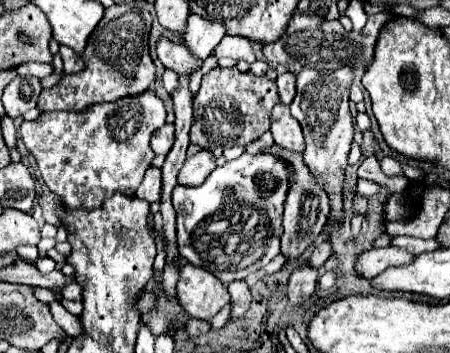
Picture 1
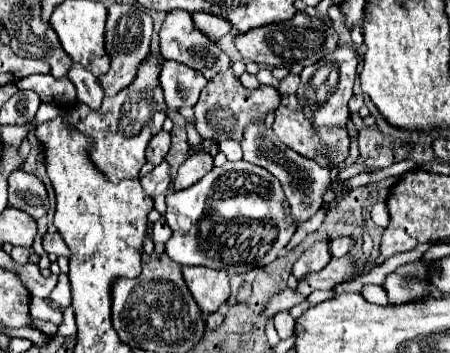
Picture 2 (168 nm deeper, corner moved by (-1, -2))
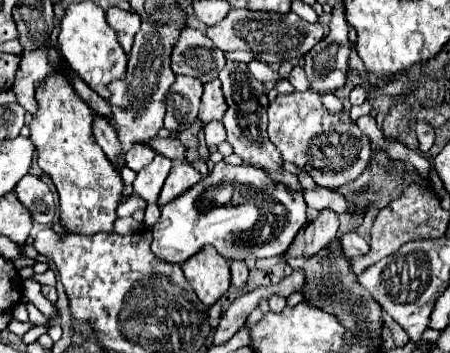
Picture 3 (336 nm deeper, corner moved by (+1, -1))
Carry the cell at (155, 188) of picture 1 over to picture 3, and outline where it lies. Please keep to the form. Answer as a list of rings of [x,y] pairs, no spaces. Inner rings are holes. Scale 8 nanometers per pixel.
[[[156,155],[154,161],[140,169],[138,175],[136,175],[136,181],[134,181],[134,191],[148,203],[156,203],[158,201],[158,193],[162,191],[162,185],[168,177],[172,169],[172,161],[168,157],[160,157]]]

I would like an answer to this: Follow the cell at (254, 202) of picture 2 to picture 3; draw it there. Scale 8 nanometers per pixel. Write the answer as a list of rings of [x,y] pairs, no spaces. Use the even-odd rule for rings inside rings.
[[[220,161],[190,191],[162,207],[162,215],[152,227],[152,251],[162,261],[178,265],[206,245],[212,245],[228,261],[276,257],[286,253],[304,223],[306,201],[302,193],[274,181],[264,169]]]

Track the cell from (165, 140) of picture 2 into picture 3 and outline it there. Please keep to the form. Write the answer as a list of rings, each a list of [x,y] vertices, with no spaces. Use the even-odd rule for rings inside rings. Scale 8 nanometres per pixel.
[[[138,143],[138,145],[134,145],[134,149],[128,151],[128,155],[126,155],[126,165],[128,165],[130,169],[134,169],[134,171],[140,171],[142,167],[150,165],[150,161],[152,161],[154,157],[156,157],[156,153],[154,153],[154,149],[150,149],[150,145]]]

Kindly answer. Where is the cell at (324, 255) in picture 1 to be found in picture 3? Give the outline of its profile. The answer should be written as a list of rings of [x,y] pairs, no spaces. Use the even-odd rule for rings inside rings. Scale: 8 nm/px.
[[[346,231],[342,233],[340,237],[340,247],[342,247],[342,253],[346,257],[356,257],[356,255],[364,255],[370,247],[368,243],[356,233],[356,231]]]

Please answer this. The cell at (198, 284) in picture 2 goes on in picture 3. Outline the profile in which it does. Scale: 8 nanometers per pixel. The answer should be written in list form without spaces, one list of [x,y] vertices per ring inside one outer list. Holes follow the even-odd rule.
[[[206,247],[202,253],[190,257],[182,265],[182,271],[206,307],[212,307],[230,287],[228,261],[214,247]]]

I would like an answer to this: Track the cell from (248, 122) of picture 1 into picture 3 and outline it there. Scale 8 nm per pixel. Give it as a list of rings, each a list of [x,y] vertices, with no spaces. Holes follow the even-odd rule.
[[[220,79],[206,83],[204,93],[202,93],[202,101],[200,101],[198,119],[204,125],[210,123],[210,121],[222,121],[226,109],[228,109],[228,105],[226,105],[226,99],[224,99],[224,93],[222,93]]]

